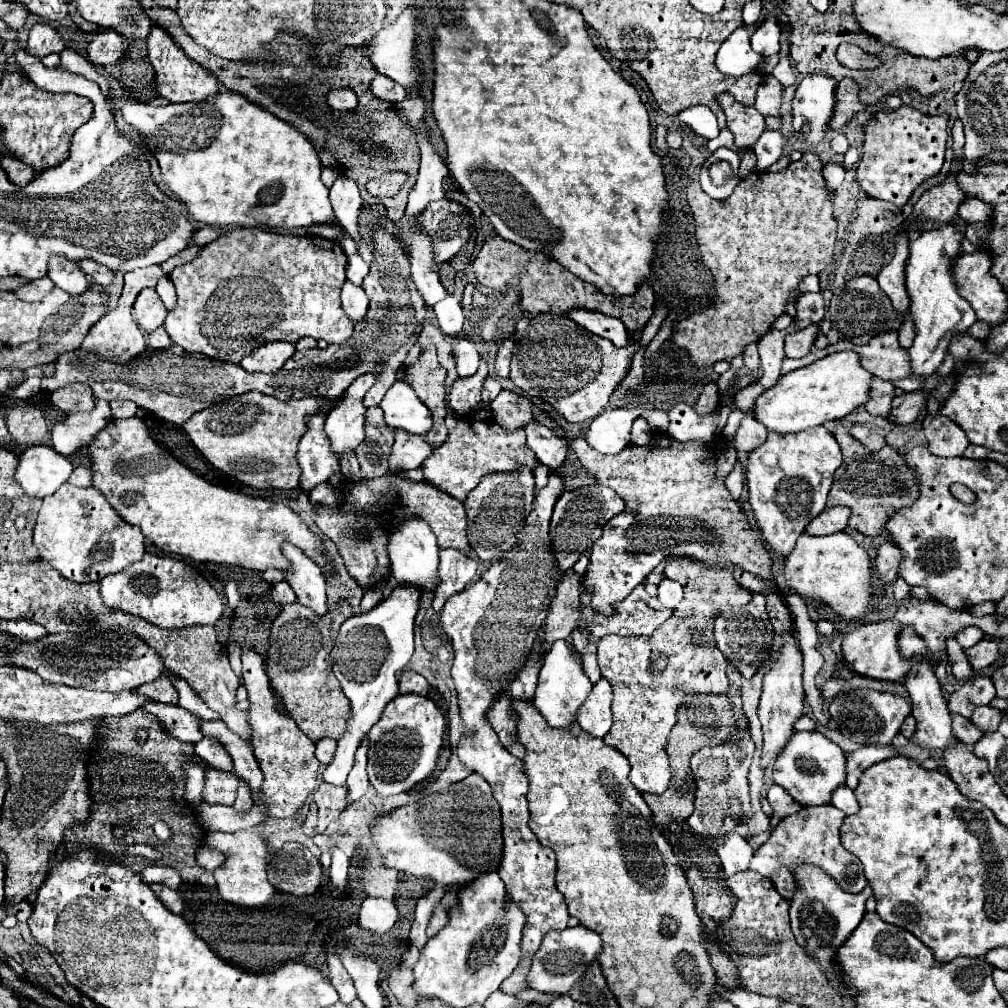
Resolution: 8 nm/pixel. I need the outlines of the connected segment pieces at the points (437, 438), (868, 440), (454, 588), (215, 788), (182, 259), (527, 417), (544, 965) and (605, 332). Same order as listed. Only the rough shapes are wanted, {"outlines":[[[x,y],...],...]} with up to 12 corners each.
{"outlines":[[[435,348],[405,368],[405,380],[433,416],[425,442],[447,440],[445,368]],[[859,426],[851,428],[865,448],[873,452],[885,446],[885,438],[869,428]],[[459,550],[439,552],[433,610],[473,582],[477,562]],[[205,772],[203,800],[231,806],[239,778],[233,772]],[[193,245],[169,258],[161,265],[168,275],[173,268],[190,262],[202,245]],[[501,390],[491,402],[493,420],[507,430],[534,420],[533,402]],[[585,926],[549,932],[527,976],[567,994],[601,952]],[[573,310],[571,320],[589,332],[629,346],[631,334],[619,318]]]}

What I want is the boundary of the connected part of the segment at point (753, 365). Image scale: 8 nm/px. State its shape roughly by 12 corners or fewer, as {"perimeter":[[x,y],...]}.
{"perimeter":[[755,344],[747,346],[745,368],[755,374],[759,354]]}

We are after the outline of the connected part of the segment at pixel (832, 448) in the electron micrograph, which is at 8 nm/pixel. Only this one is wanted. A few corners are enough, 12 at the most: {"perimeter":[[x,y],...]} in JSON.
{"perimeter":[[823,426],[749,454],[749,504],[777,556],[823,512],[841,448]]}

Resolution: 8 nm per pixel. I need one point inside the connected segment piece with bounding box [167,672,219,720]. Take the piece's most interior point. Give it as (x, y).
(188, 699)

